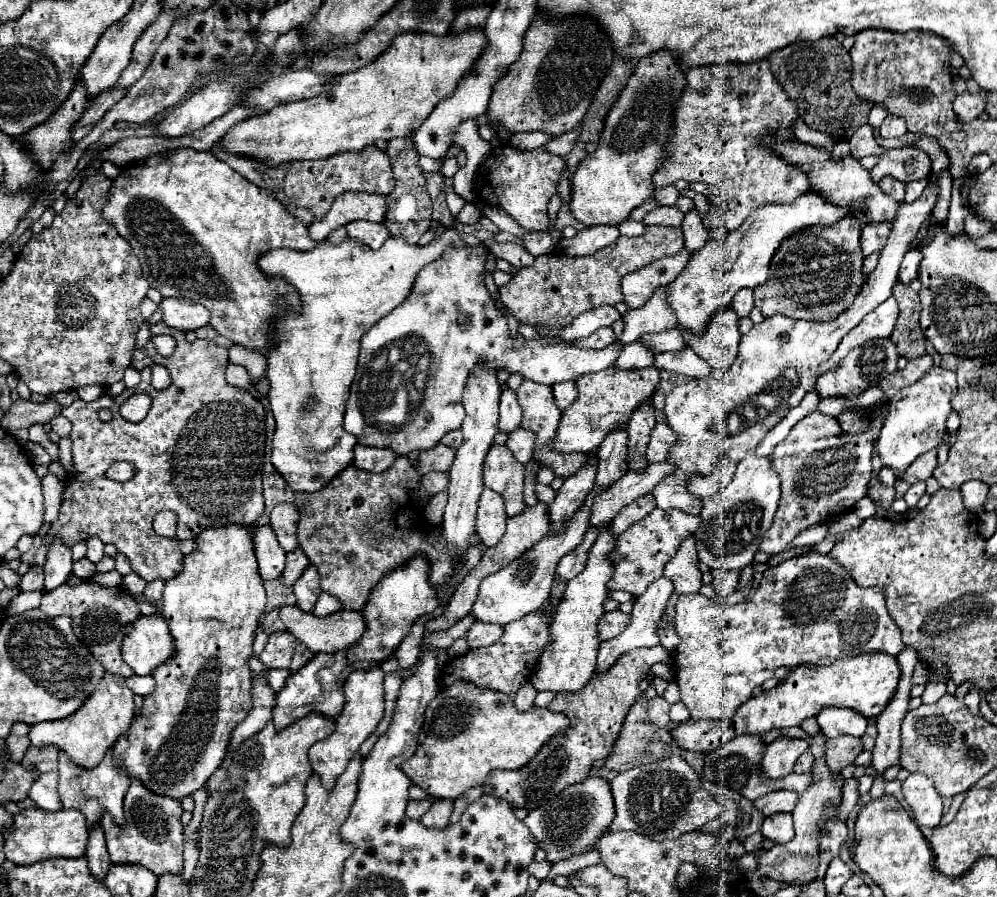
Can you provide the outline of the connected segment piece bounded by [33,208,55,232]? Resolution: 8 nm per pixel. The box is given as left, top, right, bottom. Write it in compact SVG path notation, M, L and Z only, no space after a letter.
M49 208L49 210L45 210L43 214L41 214L41 218L33 224L33 232L43 232L45 228L49 228L51 226L51 222L53 222L53 216L55 216L55 212Z

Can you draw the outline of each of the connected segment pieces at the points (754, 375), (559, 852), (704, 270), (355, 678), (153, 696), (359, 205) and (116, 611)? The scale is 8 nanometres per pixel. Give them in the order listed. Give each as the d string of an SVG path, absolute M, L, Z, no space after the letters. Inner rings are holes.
M923 136L913 146L925 150L931 156L933 176L919 200L915 200L909 206L901 204L887 246L881 250L879 264L873 270L873 274L869 274L853 306L849 306L841 316L833 318L831 322L793 320L781 314L765 318L761 324L755 324L747 334L741 336L741 350L731 370L727 370L725 374L711 374L701 380L691 380L683 386L677 386L673 392L665 396L667 424L677 434L677 440L673 448L669 448L667 456L667 462L675 466L675 472L673 476L665 476L665 480L661 480L653 488L657 508L663 510L679 508L687 514L695 512L693 506L699 500L693 498L693 494L689 494L687 490L687 484L693 478L693 474L707 476L711 464L717 462L719 458L725 456L729 460L739 462L745 458L747 452L753 452L757 444L763 440L763 436L771 428L775 428L789 414L791 408L799 406L799 402L805 398L807 392L813 390L815 380L819 376L819 366L831 358L843 336L847 336L847 332L853 330L865 314L869 314L873 308L877 308L891 296L891 288L897 282L897 270L905 252L915 240L919 226L925 222L927 216L931 216L937 204L939 188L935 180L939 178L941 172L949 168L949 154L945 148L937 144L937 140ZM733 412L739 414L741 418L741 430L737 434L729 434L727 430L727 418Z
M589 776L587 780L569 786L561 796L549 800L541 808L529 812L525 824L535 836L537 844L541 844L541 848L547 852L547 860L559 862L591 850L597 844L601 832L607 832L609 824L613 822L613 816L615 808L607 780Z
M805 192L793 204L769 204L759 206L749 218L743 222L739 230L727 234L725 242L707 242L701 250L697 250L687 268L671 282L667 292L667 302L677 316L677 326L691 334L701 334L707 328L709 318L731 304L733 296L741 288L757 288L765 284L769 262L779 248L779 244L807 226L829 226L839 222L843 216L851 216L847 208L833 206L825 202L817 192Z
M379 666L367 672L353 672L345 682L345 706L341 716L337 718L335 732L329 738L313 744L309 750L309 762L313 766L313 772L321 778L323 788L329 792L337 778L345 772L353 754L375 732L377 724L383 718L383 676L385 674Z
M237 524L203 530L197 536L197 550L185 556L183 572L165 582L161 616L169 624L175 654L151 672L157 688L145 696L141 712L133 718L133 726L113 748L113 764L145 784L153 794L181 800L199 790L223 762L235 724L245 720L251 710L253 674L249 660L253 658L259 616L265 610L265 588L259 578L251 534L253 528Z
M347 192L337 196L331 210L321 220L313 220L309 224L309 234L313 240L325 240L335 228L345 226L353 220L369 220L369 222L381 222L385 218L387 200L379 194L357 194Z
M83 582L79 586L63 584L53 592L45 592L39 608L51 618L59 614L69 614L73 618L75 636L93 652L93 656L105 666L107 672L119 674L123 678L133 676L133 670L121 658L121 642L127 634L125 626L137 620L137 616L141 616L137 602L133 600L131 594L115 588L103 588L95 582Z

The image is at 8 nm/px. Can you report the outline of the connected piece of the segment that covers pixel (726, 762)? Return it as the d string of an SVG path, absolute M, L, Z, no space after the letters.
M749 734L737 736L731 742L727 742L723 748L705 754L703 776L707 780L711 780L711 782L723 784L723 786L739 792L747 800L757 800L759 796L765 796L765 794L769 794L773 790L793 790L797 794L805 792L805 788L809 786L809 780L813 780L813 776L809 776L809 774L795 774L793 772L787 778L771 780L771 778L767 778L763 774L763 770L759 766L761 764L761 758L763 758L763 752L765 752L765 742L761 740L761 736L749 736Z

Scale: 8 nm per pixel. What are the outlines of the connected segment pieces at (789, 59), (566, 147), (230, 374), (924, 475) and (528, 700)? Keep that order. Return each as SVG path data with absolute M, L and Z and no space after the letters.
M835 38L795 42L775 50L767 60L771 64L771 72L787 96L795 100L797 112L809 128L831 134L835 142L847 142L859 126L867 124L873 102L855 96L851 86L851 56Z
M579 128L571 134L565 134L565 136L559 136L559 138L555 138L555 140L549 140L547 144L545 144L545 150L549 152L549 154L555 154L555 156L567 156L569 154L569 150L573 148L573 144L577 142L577 134L579 134Z
M229 364L227 366L227 382L231 384L231 386L239 386L239 388L251 388L249 386L249 374L247 374L247 370L245 368L241 368L241 366L235 366L235 364Z
M929 450L925 454L921 454L905 472L901 472L901 476L897 476L899 480L905 480L909 484L915 484L915 482L921 482L921 480L927 480L931 478L933 470L937 466L937 450Z
M523 684L523 688L515 694L513 698L513 704L517 710L521 712L527 712L527 708L533 708L533 700L535 700L535 690L531 688L531 684Z

